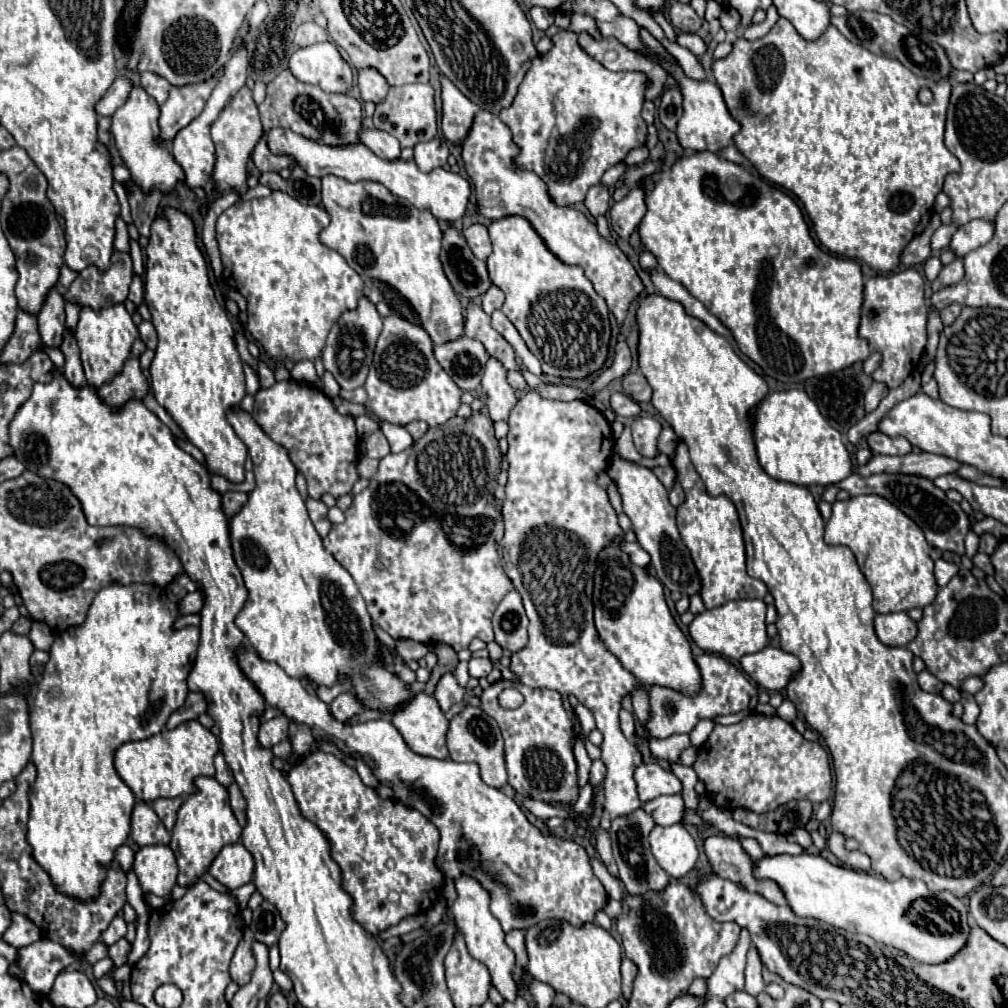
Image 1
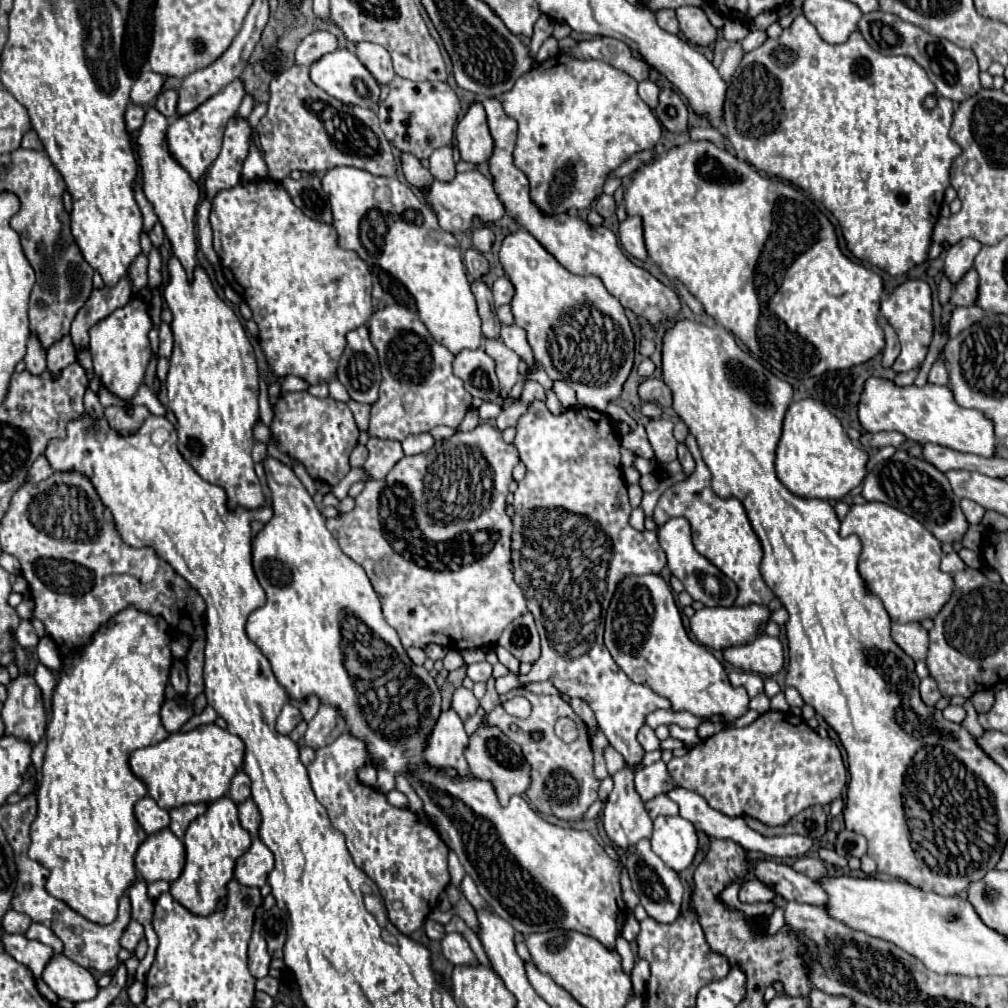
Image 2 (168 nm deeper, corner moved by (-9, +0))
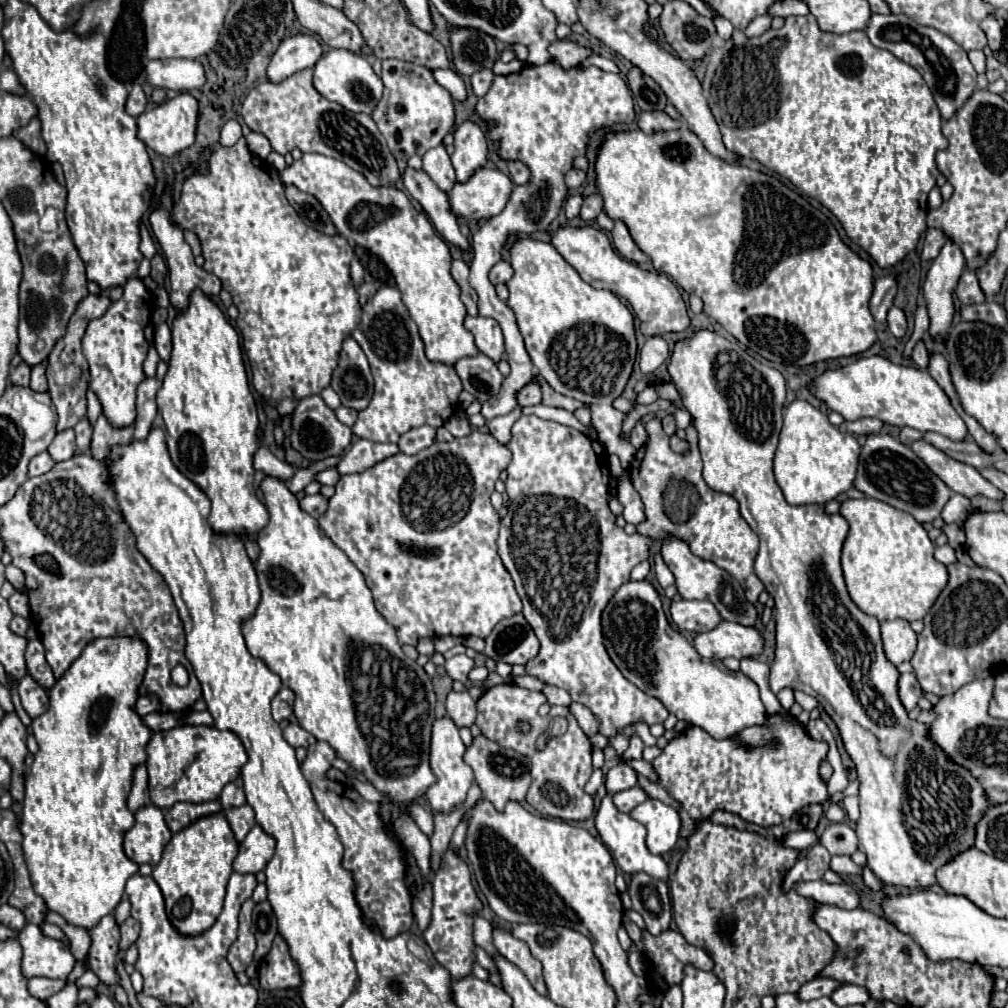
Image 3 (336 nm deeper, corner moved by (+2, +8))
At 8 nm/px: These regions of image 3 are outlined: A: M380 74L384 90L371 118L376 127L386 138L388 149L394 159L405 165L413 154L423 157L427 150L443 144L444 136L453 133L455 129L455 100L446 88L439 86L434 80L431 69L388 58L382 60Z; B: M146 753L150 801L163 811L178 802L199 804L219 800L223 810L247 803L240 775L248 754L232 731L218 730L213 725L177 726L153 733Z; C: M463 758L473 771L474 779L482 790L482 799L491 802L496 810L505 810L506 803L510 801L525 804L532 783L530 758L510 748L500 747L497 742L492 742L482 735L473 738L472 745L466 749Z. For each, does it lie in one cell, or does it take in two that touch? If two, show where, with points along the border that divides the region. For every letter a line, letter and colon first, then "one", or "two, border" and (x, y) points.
A: one
B: two, border (239, 776), (230, 781), (221, 790), (218, 795), (219, 799)
C: one

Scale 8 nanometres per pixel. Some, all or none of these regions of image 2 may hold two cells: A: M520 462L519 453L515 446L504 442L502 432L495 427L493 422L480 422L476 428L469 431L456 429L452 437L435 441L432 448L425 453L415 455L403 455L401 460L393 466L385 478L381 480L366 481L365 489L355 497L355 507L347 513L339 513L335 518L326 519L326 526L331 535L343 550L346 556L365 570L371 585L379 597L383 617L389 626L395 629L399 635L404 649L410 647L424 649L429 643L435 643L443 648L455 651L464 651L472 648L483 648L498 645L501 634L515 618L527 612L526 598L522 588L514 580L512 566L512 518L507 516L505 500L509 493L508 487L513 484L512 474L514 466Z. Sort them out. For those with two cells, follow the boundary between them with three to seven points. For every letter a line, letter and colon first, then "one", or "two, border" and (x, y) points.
A: one

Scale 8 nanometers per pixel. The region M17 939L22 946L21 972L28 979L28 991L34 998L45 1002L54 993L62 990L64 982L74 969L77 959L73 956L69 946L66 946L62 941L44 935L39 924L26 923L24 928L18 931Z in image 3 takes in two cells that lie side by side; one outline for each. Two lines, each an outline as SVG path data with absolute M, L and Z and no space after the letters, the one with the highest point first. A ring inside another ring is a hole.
M26 923L18 931L17 939L22 946L21 972L25 978L44 977L66 982L77 961L69 946L48 938L39 924Z
M35 977L28 979L28 991L31 996L38 998L38 1000L48 1000L54 993L62 990L64 982L61 979L52 979L44 977Z

